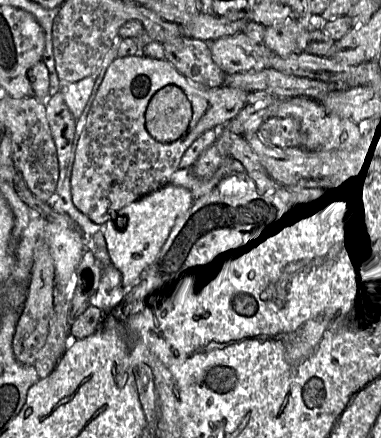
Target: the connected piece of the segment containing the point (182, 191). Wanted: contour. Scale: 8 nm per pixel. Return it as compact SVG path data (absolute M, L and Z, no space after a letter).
M165 184L153 192L122 207L103 224L103 234L113 265L122 274L125 295L141 281L143 271L155 260L167 240L176 218L193 203L190 190L182 186Z

